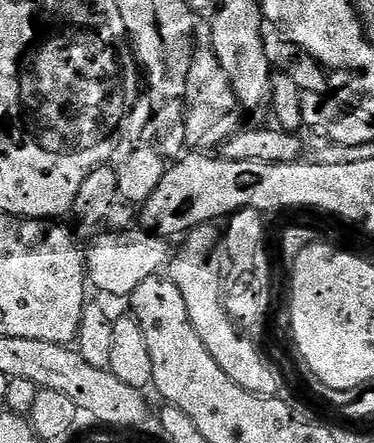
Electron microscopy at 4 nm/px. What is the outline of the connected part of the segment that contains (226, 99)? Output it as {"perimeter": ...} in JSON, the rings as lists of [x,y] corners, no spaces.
{"perimeter":[[[200,25],[196,28],[195,50],[190,61],[190,73],[186,77],[186,141],[192,149],[216,149],[241,130],[242,108],[234,89],[218,65],[218,57],[212,45],[212,28]]]}

